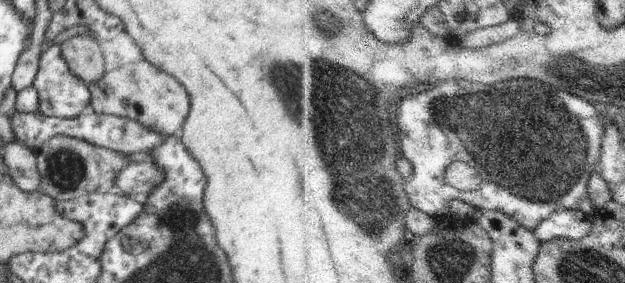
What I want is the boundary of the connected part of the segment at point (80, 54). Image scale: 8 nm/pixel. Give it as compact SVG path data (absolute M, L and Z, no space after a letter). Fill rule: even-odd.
M74 36L61 43L61 55L70 72L87 85L98 83L104 71L104 57L99 44L91 38Z

